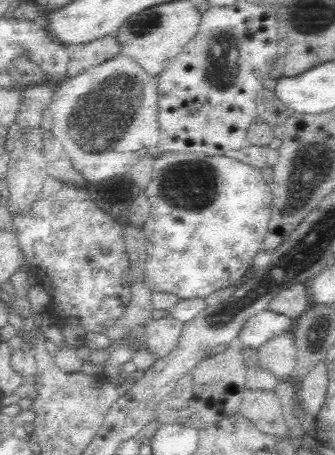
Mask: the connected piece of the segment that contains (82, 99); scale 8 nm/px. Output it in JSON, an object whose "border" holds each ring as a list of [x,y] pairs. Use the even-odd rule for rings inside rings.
{"border":[[[120,53],[75,77],[65,76],[58,81],[49,107],[48,118],[52,121],[53,137],[71,157],[75,169],[85,173],[85,169],[91,167],[95,179],[105,179],[107,169],[99,167],[103,163],[101,155],[105,151],[129,151],[123,149],[127,147],[129,139],[125,139],[125,145],[121,145],[119,141],[123,141],[123,137],[129,135],[127,131],[133,121],[135,125],[139,125],[135,133],[139,131],[139,137],[145,137],[145,149],[157,147],[159,132],[157,131],[157,104],[155,104],[156,80],[155,77],[149,76],[137,62],[129,59],[129,56]],[[85,109],[107,109],[107,111],[85,111]],[[101,171],[105,171],[103,173],[105,177],[97,177],[97,173]]]}

